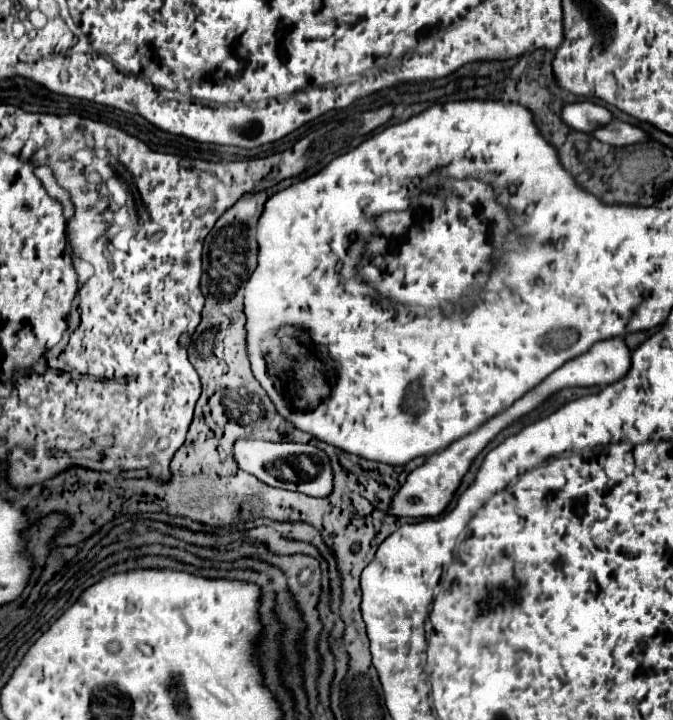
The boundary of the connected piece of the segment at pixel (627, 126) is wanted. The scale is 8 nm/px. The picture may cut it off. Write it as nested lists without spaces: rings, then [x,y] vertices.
[[[614,120],[602,128],[598,128],[594,134],[594,138],[612,144],[612,146],[628,146],[628,144],[638,144],[648,140],[648,134],[630,122],[622,122],[622,120]]]

